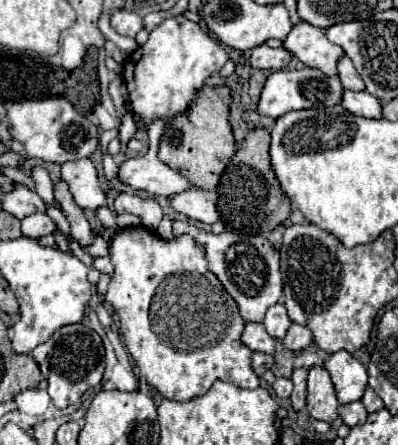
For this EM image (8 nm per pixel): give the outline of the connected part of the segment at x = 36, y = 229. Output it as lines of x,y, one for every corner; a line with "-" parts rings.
33,213
21,221
21,231
27,237
45,237
57,231
57,225
47,213

